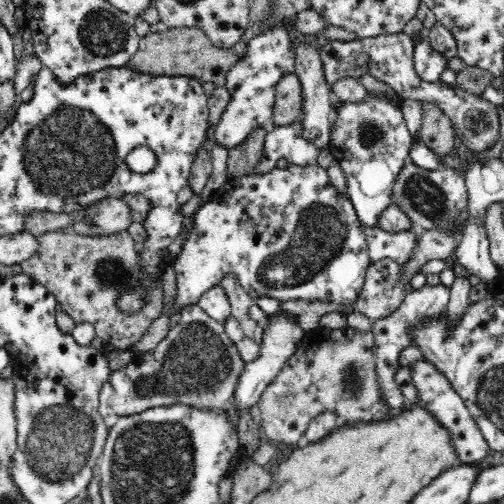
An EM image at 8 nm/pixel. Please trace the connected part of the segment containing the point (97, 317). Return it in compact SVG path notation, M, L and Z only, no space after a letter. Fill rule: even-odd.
M71 229L45 233L36 237L39 243L39 252L28 260L20 262L23 273L32 277L36 283L48 289L60 303L61 310L70 315L74 322L90 323L94 327L95 336L101 338L103 343L114 346L114 350L128 351L136 345L136 342L148 332L152 322L160 318L164 312L164 290L161 278L154 276L148 280L150 290L147 292L147 303L135 313L124 313L116 300L120 298L129 287L136 286L141 278L141 268L138 265L139 248L130 237L128 231L116 232L112 235L79 236Z

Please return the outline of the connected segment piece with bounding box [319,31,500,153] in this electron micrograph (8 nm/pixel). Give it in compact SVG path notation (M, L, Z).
M401 31L350 42L331 40L325 46L320 46L319 53L330 90L331 84L339 78L358 79L362 75L370 74L388 84L402 99L436 103L452 121L458 141L464 143L473 153L492 148L492 144L500 138L500 116L497 106L484 100L480 95L461 89L456 84L448 85L439 81L429 83L420 80L414 68L413 48L412 39Z

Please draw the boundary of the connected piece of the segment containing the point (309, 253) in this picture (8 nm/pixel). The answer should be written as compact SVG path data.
M288 165L285 169L273 168L270 172L264 174L248 174L238 178L232 178L219 188L206 204L200 207L200 210L193 215L192 230L188 231L188 236L184 240L182 252L172 260L174 271L176 272L176 308L182 310L188 304L198 305L200 296L206 293L210 288L219 286L224 280L224 276L233 274L240 280L241 286L248 292L252 298L268 297L275 298L280 301L288 300L307 300L307 302L335 302L335 304L343 304L348 306L352 302L356 302L360 291L365 284L367 268L369 266L369 253L365 240L365 226L361 224L357 213L355 212L353 202L342 194L329 179L327 170L320 165Z

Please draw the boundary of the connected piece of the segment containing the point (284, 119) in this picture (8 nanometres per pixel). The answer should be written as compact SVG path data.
M294 73L284 76L275 86L275 103L272 109L272 127L292 124L301 116L303 88Z

